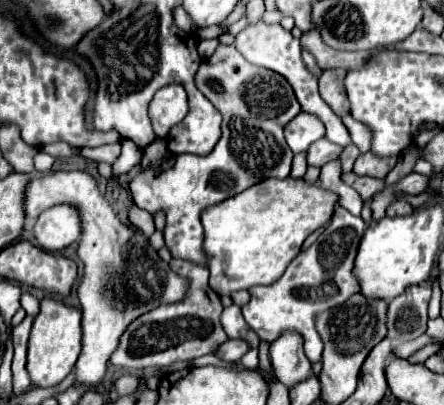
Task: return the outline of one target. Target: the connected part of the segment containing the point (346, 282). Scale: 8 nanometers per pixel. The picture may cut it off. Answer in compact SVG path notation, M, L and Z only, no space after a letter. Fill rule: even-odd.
M336 207L332 223L326 231L304 251L300 251L294 261L286 267L284 275L266 287L250 289L250 303L242 307L242 315L252 331L272 343L282 331L296 329L304 337L304 353L310 363L322 359L322 339L314 327L314 315L338 303L344 303L350 295L360 291L360 281L354 275L354 259L358 253L360 239L366 231L362 217Z

